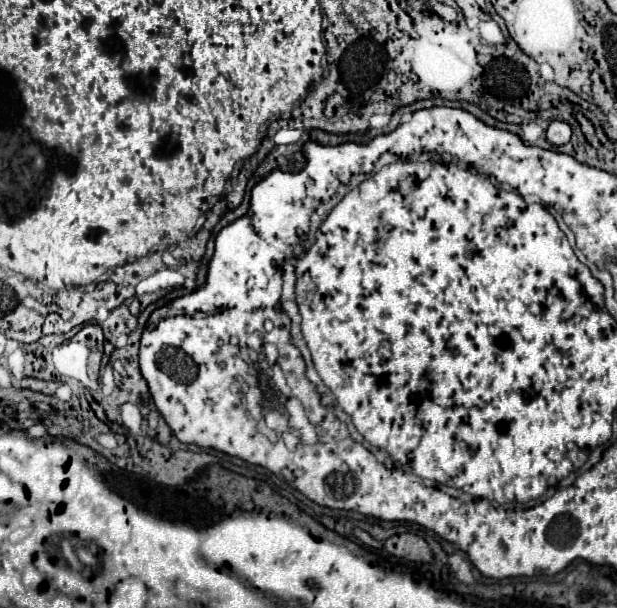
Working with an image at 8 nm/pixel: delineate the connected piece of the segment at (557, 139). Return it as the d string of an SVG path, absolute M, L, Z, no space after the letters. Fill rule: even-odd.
M552 121L550 127L546 129L546 137L552 145L564 145L572 137L572 129L566 121Z

